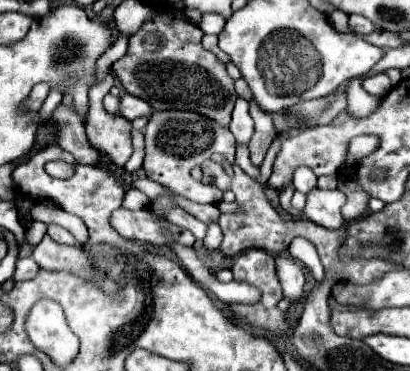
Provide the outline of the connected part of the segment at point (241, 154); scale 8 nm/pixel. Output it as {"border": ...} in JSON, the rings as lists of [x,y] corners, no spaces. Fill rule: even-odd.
{"border":[[[238,145],[238,149],[236,149],[236,163],[238,163],[250,177],[258,177],[258,175],[260,175],[260,169],[250,163],[248,149],[246,149],[246,147],[240,147],[240,145]]]}

